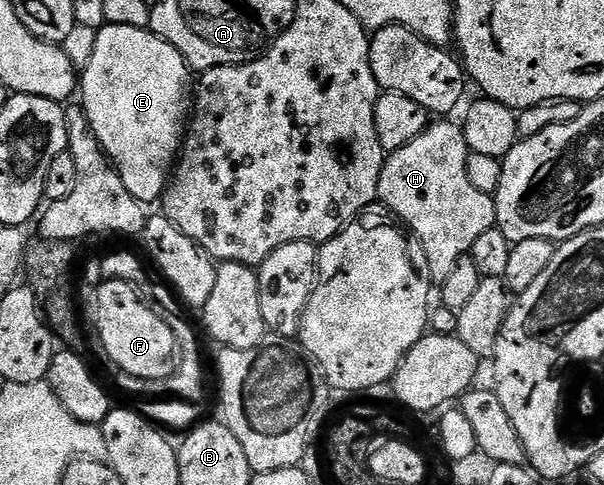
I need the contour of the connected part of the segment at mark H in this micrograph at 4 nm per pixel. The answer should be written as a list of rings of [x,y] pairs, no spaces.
[[[453,120],[430,121],[429,127],[419,132],[419,136],[411,140],[411,144],[403,144],[403,148],[392,151],[386,157],[377,189],[378,199],[382,203],[385,201],[384,209],[390,215],[398,214],[402,218],[400,221],[412,231],[415,238],[417,233],[421,250],[425,253],[425,262],[429,265],[428,277],[437,284],[447,280],[447,275],[454,270],[455,264],[459,264],[461,258],[468,255],[475,240],[479,240],[483,232],[494,229],[497,224],[497,203],[494,195],[479,192],[479,188],[473,187],[467,176],[467,160],[471,151],[465,139],[465,131],[458,123],[456,126],[449,121]]]

